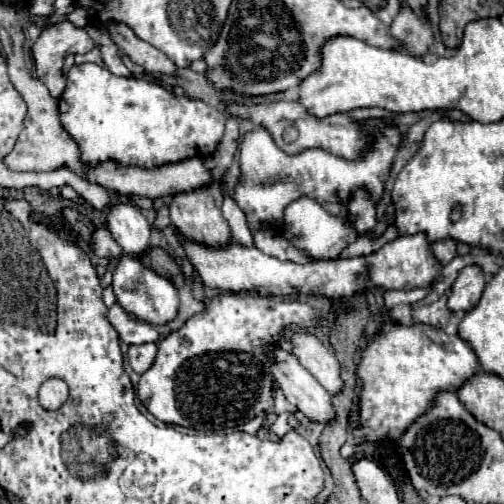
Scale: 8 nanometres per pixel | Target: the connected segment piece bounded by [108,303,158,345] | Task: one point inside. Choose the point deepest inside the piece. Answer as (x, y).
(132, 331)

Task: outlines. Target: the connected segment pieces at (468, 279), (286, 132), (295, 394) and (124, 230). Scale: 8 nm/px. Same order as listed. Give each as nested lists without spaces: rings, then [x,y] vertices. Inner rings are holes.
[[[470,265],[464,267],[452,285],[452,293],[448,297],[448,309],[452,313],[466,313],[468,309],[476,307],[476,301],[480,301],[482,291],[484,291],[484,275],[480,267]]]
[[[272,101],[272,103],[226,103],[226,113],[232,117],[240,117],[246,121],[252,121],[254,125],[260,125],[272,133],[274,143],[284,149],[284,153],[298,155],[306,149],[324,149],[332,155],[344,157],[344,159],[356,159],[362,155],[362,149],[366,147],[368,139],[360,135],[358,121],[348,119],[344,113],[328,115],[328,117],[312,117],[298,101]]]
[[[272,349],[272,373],[286,399],[296,405],[304,417],[322,425],[334,421],[336,411],[332,405],[332,395],[296,361],[292,353]]]
[[[118,201],[108,207],[106,227],[128,255],[138,257],[150,247],[150,223],[142,211],[128,201]]]

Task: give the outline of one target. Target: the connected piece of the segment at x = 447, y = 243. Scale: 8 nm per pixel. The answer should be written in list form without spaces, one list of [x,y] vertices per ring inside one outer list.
[[[450,237],[442,239],[442,241],[436,241],[436,243],[432,243],[432,251],[434,251],[434,257],[442,265],[446,265],[456,257],[456,241],[450,239]]]

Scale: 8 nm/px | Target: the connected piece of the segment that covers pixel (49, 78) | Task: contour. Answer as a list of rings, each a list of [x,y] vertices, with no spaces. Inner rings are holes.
[[[68,21],[56,23],[44,29],[32,47],[32,59],[34,59],[32,77],[44,81],[50,95],[58,99],[66,87],[62,75],[62,65],[66,55],[76,51],[90,51],[94,47],[96,43],[86,33],[86,29],[74,27]]]

